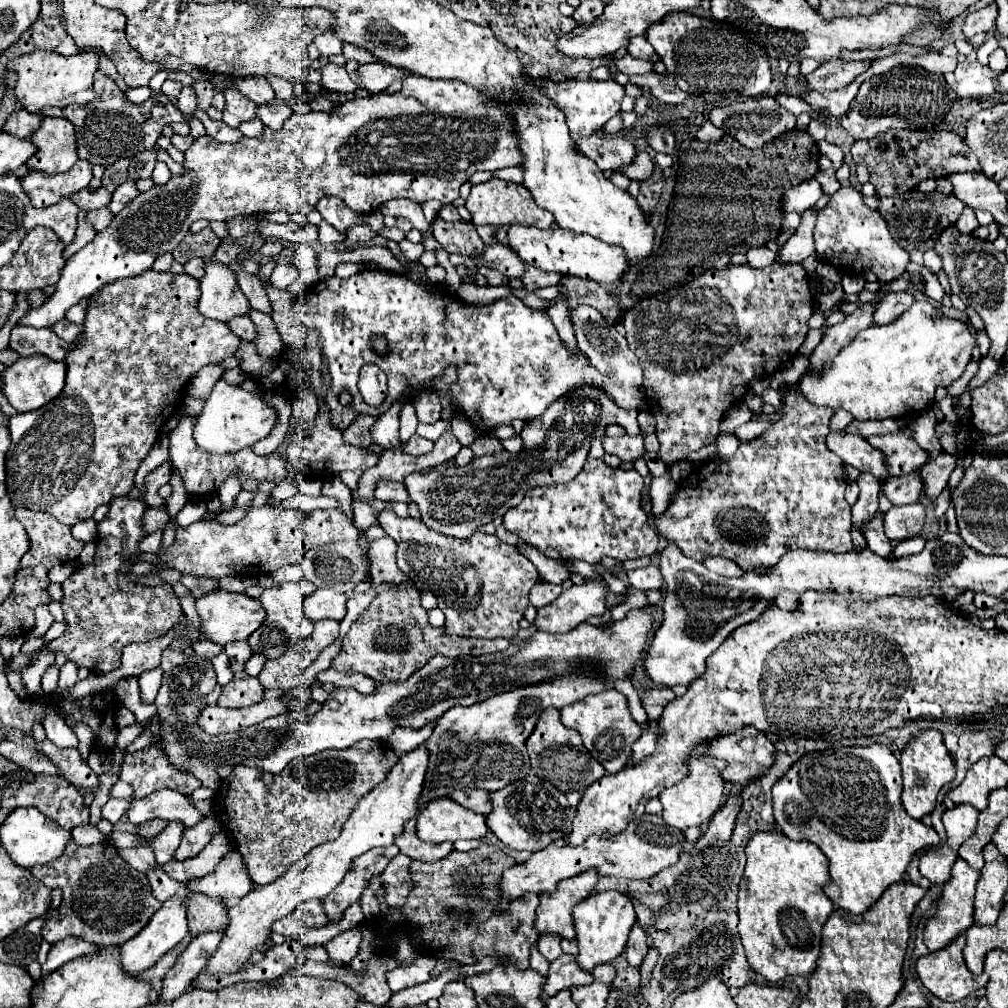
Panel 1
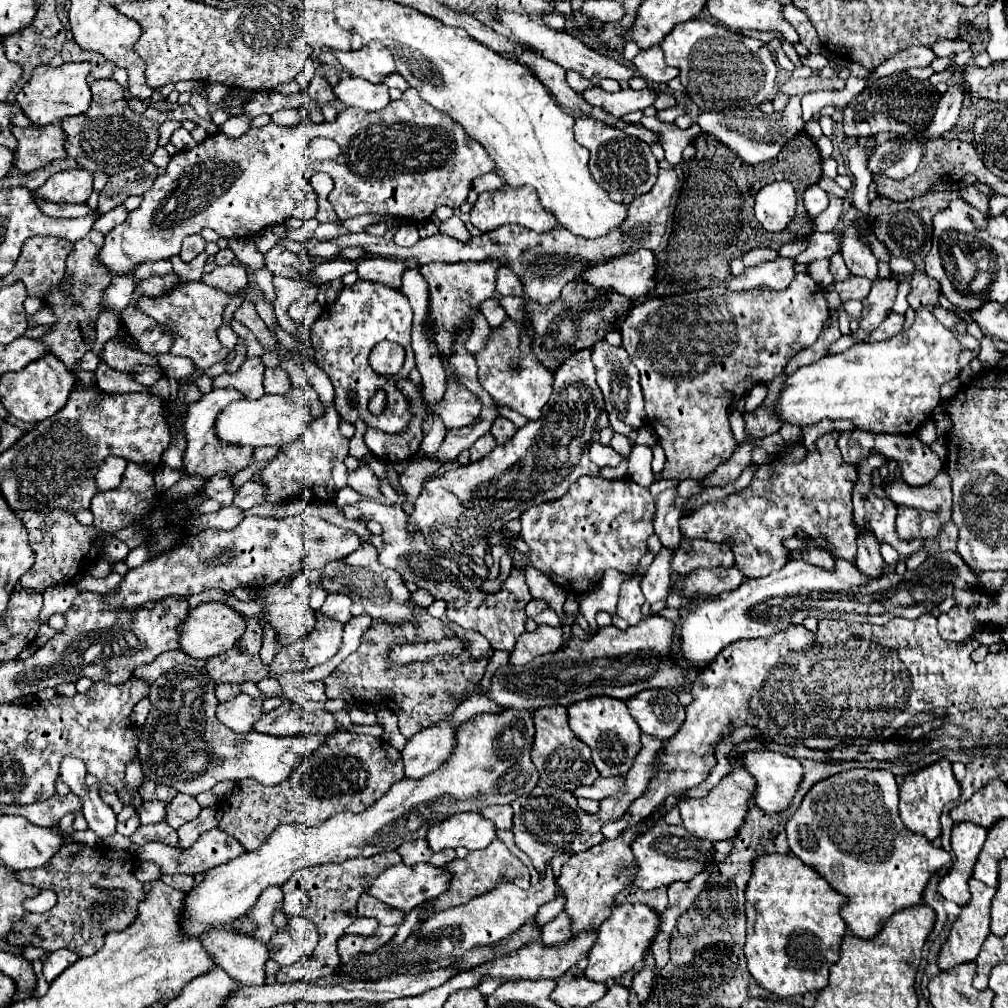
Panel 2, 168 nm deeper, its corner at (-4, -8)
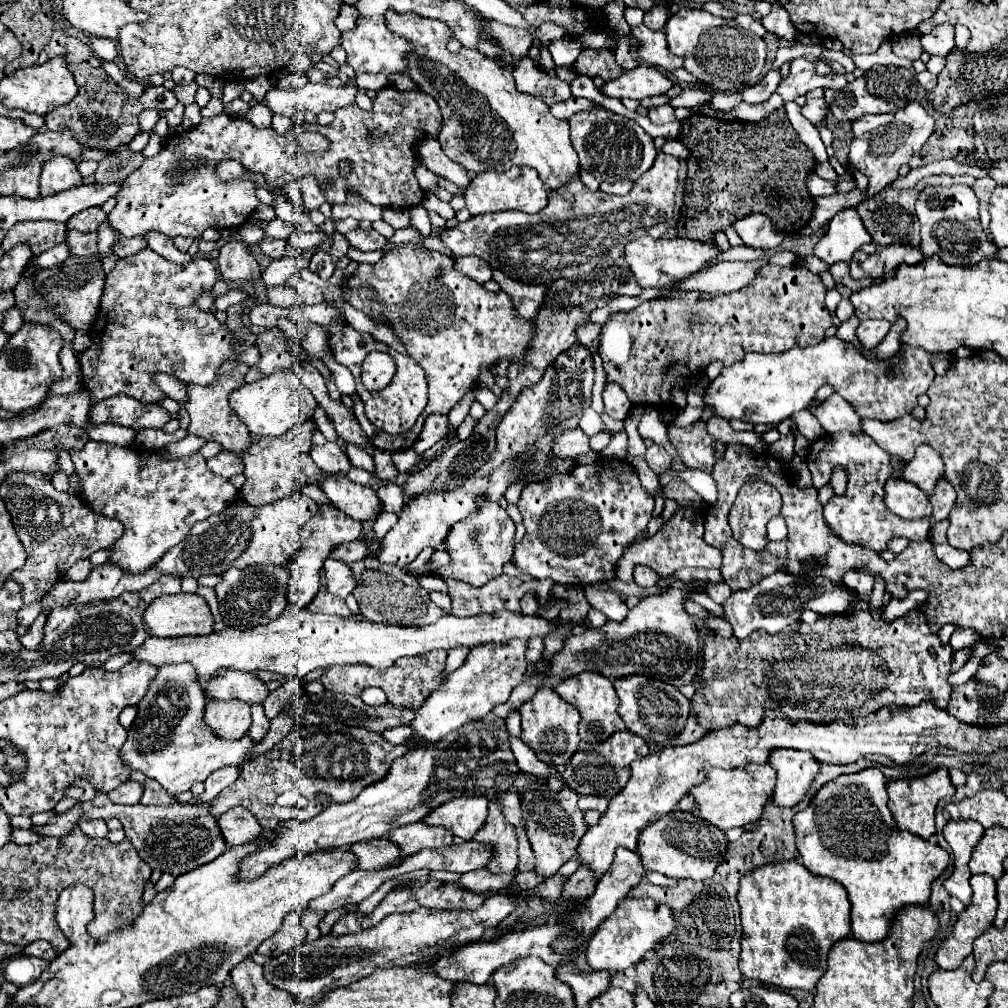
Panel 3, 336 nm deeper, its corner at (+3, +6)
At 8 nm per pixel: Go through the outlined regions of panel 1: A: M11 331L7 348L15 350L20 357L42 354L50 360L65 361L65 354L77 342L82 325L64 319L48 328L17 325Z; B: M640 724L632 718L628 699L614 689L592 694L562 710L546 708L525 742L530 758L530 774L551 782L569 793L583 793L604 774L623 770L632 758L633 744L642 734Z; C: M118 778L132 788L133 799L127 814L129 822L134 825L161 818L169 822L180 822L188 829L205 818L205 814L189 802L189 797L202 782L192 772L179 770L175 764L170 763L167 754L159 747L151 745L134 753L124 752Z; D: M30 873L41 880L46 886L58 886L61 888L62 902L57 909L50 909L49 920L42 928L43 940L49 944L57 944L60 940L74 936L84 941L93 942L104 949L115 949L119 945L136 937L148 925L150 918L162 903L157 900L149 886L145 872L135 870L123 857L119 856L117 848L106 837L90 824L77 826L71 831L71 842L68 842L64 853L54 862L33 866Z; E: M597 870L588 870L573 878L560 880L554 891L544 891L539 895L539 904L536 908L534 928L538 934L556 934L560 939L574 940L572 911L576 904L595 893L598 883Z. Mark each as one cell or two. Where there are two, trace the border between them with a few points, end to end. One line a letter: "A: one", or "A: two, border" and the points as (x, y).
A: two, border (52, 327), (60, 337), (72, 343)
B: two, border (559, 711), (560, 720), (579, 733), (589, 755), (607, 772)
C: two, border (189, 796), (176, 789), (163, 787), (154, 790), (144, 797), (133, 799)
D: two, border (105, 840), (88, 845), (80, 845), (73, 840), (71, 841)
E: one

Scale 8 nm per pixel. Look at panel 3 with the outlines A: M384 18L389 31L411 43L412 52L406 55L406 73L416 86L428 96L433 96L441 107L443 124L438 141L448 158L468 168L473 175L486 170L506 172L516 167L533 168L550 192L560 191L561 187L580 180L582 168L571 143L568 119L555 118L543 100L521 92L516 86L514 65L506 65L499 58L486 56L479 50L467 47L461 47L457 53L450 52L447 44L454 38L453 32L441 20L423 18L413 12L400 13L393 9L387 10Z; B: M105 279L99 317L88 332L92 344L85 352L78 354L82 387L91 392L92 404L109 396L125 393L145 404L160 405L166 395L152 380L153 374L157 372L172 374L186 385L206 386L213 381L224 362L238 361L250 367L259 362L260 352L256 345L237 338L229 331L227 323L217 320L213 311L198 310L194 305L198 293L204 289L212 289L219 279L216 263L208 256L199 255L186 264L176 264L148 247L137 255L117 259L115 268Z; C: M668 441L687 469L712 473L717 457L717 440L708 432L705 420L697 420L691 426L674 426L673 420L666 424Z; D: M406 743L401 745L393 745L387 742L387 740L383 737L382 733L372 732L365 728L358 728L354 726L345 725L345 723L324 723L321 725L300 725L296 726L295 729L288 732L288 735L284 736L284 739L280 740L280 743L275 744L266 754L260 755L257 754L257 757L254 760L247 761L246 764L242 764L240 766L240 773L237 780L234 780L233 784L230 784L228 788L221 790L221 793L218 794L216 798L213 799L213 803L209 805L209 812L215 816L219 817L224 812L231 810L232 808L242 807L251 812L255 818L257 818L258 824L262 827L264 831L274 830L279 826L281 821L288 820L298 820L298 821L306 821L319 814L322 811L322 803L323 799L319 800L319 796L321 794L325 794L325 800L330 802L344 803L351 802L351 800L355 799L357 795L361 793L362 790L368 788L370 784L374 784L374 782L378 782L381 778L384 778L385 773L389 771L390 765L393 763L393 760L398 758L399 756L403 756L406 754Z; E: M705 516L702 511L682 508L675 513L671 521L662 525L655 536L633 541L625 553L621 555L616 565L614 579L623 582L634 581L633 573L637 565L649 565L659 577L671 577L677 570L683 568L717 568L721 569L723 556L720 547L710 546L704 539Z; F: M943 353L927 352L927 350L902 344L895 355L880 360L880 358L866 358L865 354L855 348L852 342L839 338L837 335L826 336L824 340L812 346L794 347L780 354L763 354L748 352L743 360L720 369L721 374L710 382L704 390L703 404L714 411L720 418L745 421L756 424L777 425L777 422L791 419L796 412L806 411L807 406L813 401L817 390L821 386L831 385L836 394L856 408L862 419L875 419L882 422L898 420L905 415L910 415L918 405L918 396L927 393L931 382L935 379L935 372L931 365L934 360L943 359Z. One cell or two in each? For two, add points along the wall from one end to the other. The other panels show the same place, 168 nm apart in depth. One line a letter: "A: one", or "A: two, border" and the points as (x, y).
A: one
B: one
C: one
D: one
E: one
F: one

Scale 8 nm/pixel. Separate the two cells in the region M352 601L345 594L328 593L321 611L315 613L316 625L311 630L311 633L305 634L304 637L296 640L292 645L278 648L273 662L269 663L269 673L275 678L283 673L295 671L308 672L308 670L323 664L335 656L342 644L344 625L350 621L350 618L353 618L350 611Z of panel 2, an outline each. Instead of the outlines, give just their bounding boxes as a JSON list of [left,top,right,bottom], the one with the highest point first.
[[321,593,352,625],[269,611,344,678]]

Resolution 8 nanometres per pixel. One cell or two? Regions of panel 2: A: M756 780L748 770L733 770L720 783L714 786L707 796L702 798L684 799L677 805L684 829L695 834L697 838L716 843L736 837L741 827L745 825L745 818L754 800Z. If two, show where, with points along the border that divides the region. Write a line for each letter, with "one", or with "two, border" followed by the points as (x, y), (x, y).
A: one

